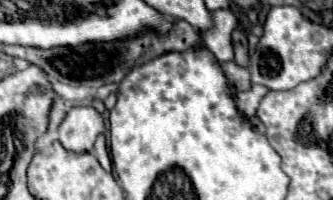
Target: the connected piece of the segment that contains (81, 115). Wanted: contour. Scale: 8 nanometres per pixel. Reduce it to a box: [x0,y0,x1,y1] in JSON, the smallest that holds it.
[60,106,106,152]

